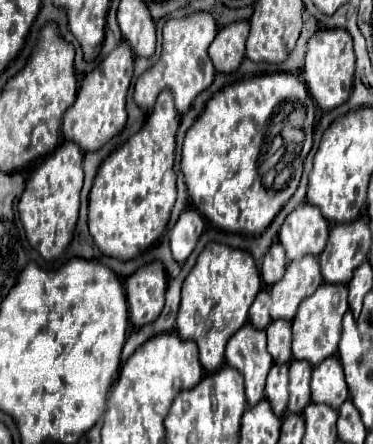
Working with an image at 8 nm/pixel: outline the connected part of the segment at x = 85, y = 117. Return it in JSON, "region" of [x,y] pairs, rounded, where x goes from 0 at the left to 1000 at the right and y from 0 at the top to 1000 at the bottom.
{"region":[[[324,92],[265,142],[265,151],[255,160],[228,169],[196,241],[185,241],[185,250],[174,250],[174,264],[169,264],[174,318],[196,318],[228,345],[244,345],[244,340],[265,340],[292,313],[303,313],[308,304],[319,304],[330,295],[335,273],[340,273],[335,223],[340,223],[340,205],[346,205],[351,173],[357,173],[357,137],[362,137],[362,124],[357,124],[346,97]]]}

